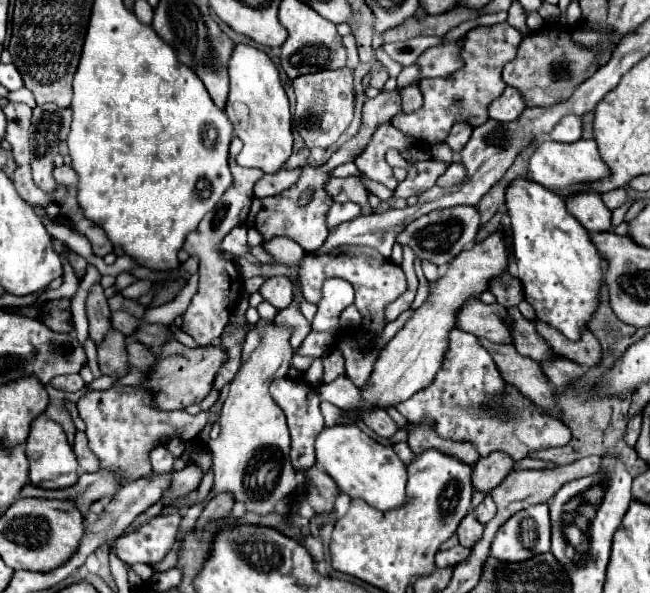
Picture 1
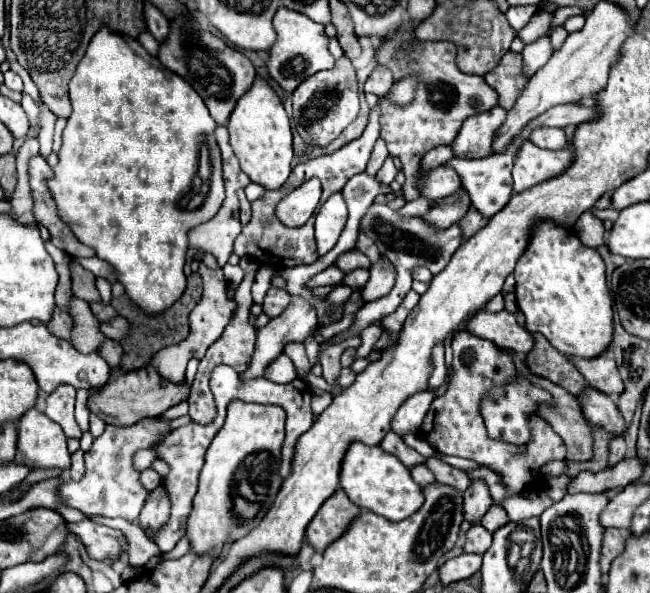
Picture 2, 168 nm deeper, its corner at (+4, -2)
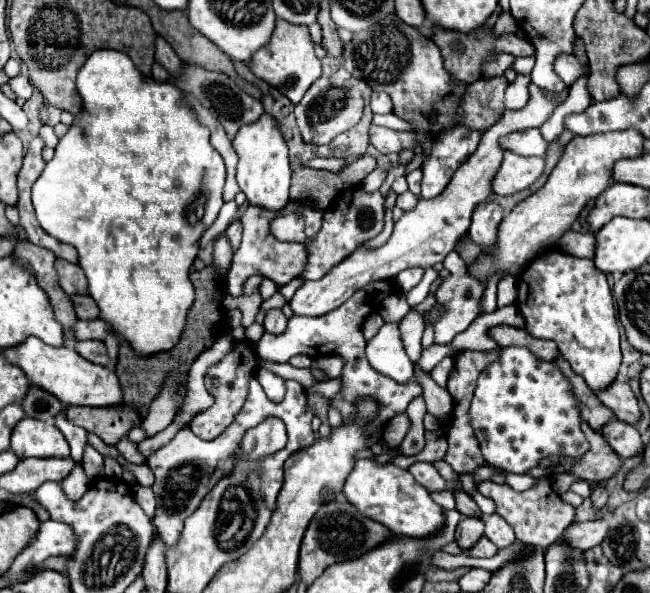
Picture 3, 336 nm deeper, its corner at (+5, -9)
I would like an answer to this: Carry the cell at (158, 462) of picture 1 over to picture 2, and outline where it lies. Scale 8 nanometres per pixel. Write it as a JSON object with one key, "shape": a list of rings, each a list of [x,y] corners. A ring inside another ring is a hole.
{"shape":[[[145,469],[139,479],[141,479],[141,485],[143,485],[149,493],[161,485],[161,477],[159,477],[153,469]]]}

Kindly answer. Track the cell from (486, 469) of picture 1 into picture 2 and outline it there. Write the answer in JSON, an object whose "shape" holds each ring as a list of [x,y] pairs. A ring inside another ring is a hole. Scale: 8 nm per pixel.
{"shape":[[[473,481],[469,485],[469,489],[463,495],[465,503],[463,503],[463,519],[477,525],[481,515],[485,515],[485,511],[493,505],[493,499],[489,495],[489,489],[485,483],[481,481]]]}

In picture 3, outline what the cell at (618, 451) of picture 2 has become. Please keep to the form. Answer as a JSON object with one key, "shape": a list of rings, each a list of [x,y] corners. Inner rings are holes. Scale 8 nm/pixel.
{"shape":[[[596,486],[594,490],[592,490],[592,496],[590,496],[590,500],[594,502],[594,508],[602,508],[602,506],[606,506],[606,500],[608,500],[608,490],[606,490],[606,486]]]}

